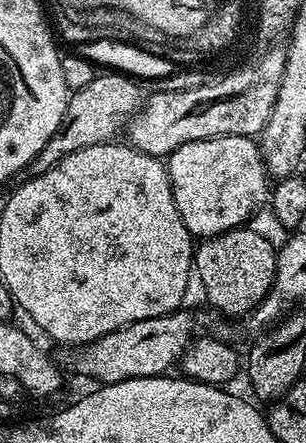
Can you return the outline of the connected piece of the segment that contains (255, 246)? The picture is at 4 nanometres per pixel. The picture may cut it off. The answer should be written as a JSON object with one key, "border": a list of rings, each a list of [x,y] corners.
{"border":[[[240,224],[234,230],[202,239],[193,250],[193,274],[203,285],[203,294],[215,310],[235,318],[251,311],[271,292],[275,282],[276,243],[271,243],[259,230]]]}

